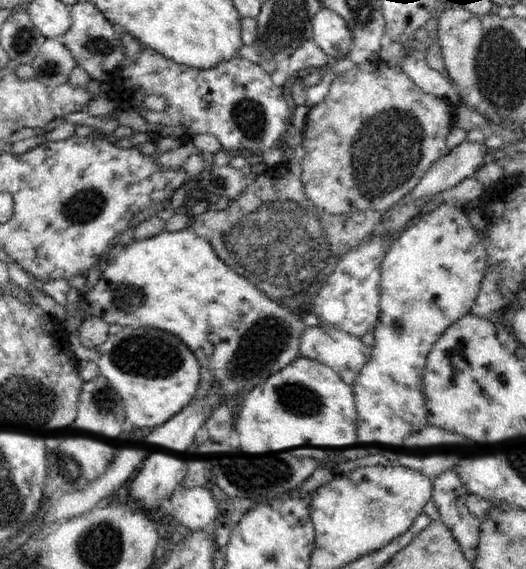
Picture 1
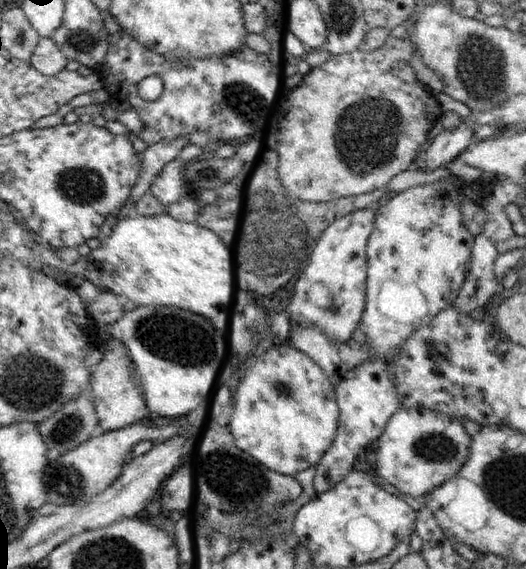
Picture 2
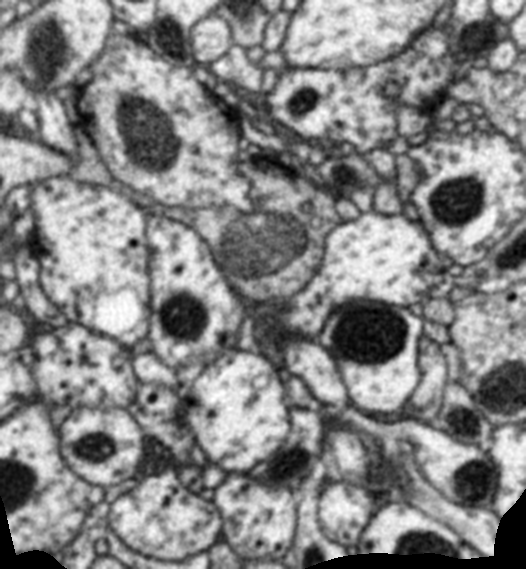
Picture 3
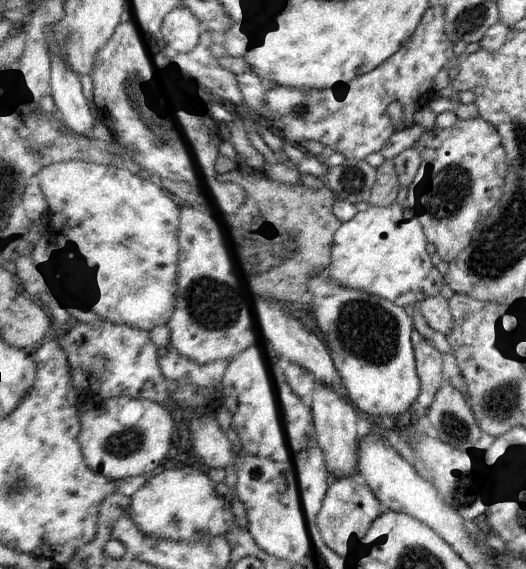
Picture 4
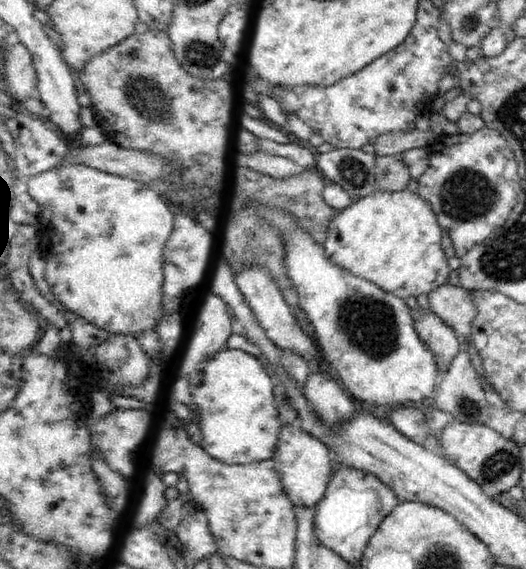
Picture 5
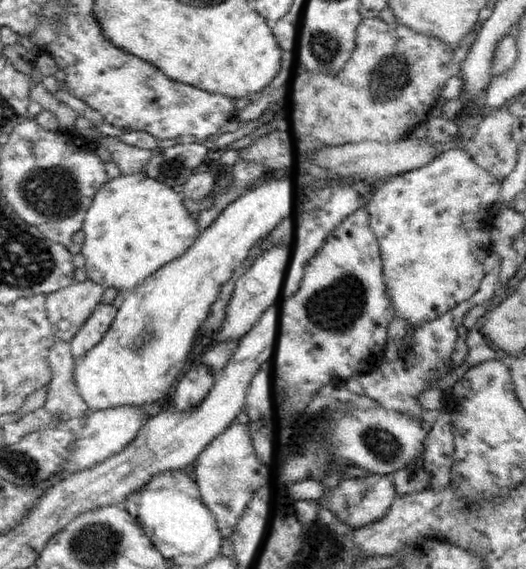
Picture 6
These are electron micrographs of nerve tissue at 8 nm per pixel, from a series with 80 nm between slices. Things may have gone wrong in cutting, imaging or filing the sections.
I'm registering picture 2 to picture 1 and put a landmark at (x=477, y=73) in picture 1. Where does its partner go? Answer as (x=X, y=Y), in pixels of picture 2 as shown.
(x=462, y=76)

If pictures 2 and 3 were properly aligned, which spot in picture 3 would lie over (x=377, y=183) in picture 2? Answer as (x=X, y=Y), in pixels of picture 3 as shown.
(x=139, y=192)

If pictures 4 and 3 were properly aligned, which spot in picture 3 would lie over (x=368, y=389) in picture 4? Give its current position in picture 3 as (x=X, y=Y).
(x=373, y=387)

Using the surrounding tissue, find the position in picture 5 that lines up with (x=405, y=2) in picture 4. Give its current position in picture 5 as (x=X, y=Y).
(x=391, y=3)

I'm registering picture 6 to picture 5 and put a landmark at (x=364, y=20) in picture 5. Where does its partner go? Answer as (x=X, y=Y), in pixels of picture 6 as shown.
(x=161, y=24)

